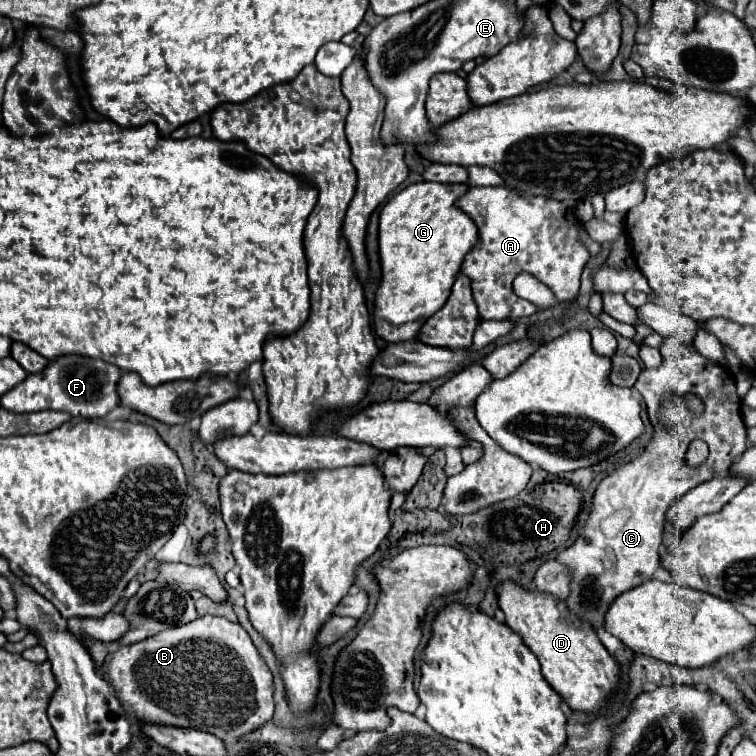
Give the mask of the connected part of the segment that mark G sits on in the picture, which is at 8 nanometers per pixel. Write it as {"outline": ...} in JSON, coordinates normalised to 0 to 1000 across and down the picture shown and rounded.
{"outline":[[[550,241],[529,251],[508,270],[500,291],[500,333],[505,365],[495,394],[495,437],[508,452],[548,450],[550,439],[556,439],[556,429],[561,429],[561,421],[571,418],[571,413],[582,410],[587,405],[587,397],[593,397],[598,370],[603,370],[603,360],[608,360],[616,333],[632,317],[632,302],[624,296],[624,291],[619,291],[619,286],[614,286],[614,280],[606,280],[606,275],[601,272],[603,262],[616,251],[616,243],[606,246]]]}

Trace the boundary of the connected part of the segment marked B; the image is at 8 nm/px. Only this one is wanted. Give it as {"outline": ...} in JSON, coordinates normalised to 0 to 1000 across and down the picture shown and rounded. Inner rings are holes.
{"outline":[[[265,815],[257,823],[222,831],[196,847],[159,854],[156,862],[143,868],[138,894],[151,907],[153,923],[169,942],[177,960],[196,952],[204,958],[228,958],[280,968],[291,979],[299,974],[315,979],[317,974],[344,963],[344,958],[357,952],[362,944],[360,889],[333,852],[328,836],[317,825],[307,825],[291,815]]]}

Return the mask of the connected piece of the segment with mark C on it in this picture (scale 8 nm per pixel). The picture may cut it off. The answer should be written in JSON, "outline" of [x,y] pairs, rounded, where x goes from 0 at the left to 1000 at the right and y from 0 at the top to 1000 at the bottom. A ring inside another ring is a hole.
{"outline":[[[884,444],[876,450],[873,468],[876,468],[876,481],[870,487],[852,487],[839,511],[849,521],[852,532],[857,532],[857,553],[865,563],[865,574],[862,574],[860,585],[852,590],[852,595],[841,606],[836,606],[831,614],[823,614],[820,619],[815,619],[810,627],[804,627],[788,643],[786,656],[783,656],[783,669],[778,677],[778,688],[765,701],[762,717],[738,733],[738,741],[757,751],[757,783],[749,796],[754,804],[759,804],[759,810],[770,820],[783,825],[786,831],[796,831],[799,812],[802,812],[804,802],[810,799],[810,791],[820,788],[831,778],[839,778],[839,775],[865,765],[865,757],[873,749],[876,698],[878,698],[881,677],[886,675],[886,669],[899,656],[905,656],[910,648],[921,646],[923,640],[929,640],[944,630],[963,627],[963,619],[989,593],[987,563],[979,550],[979,526],[974,521],[971,495],[960,484],[929,471],[921,460],[902,455],[892,444]],[[910,521],[918,521],[929,529],[929,534],[931,534],[929,548],[913,545],[913,540],[907,537]],[[918,579],[937,585],[939,601],[929,614],[910,616],[907,595]]]}

